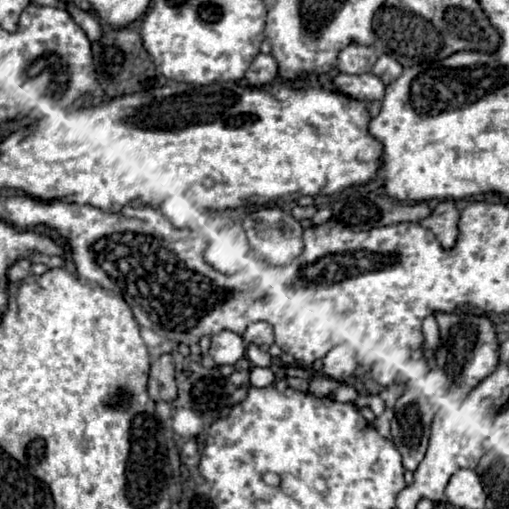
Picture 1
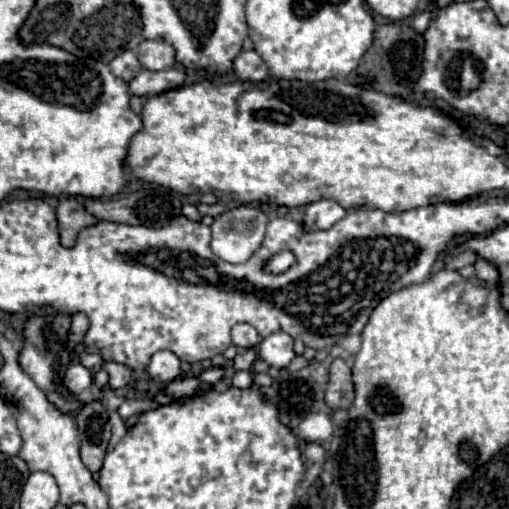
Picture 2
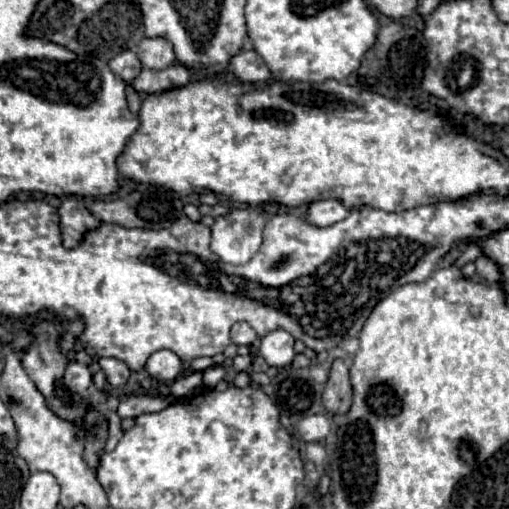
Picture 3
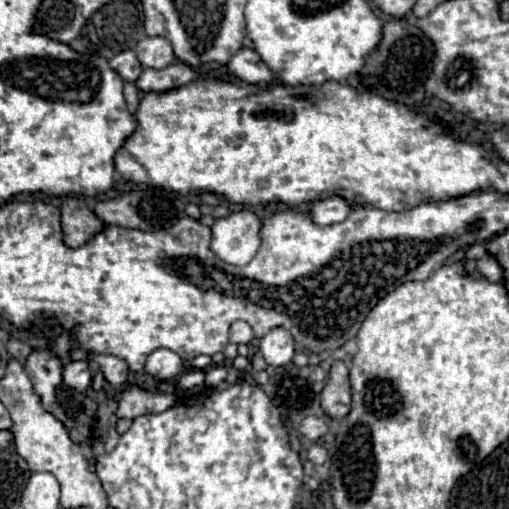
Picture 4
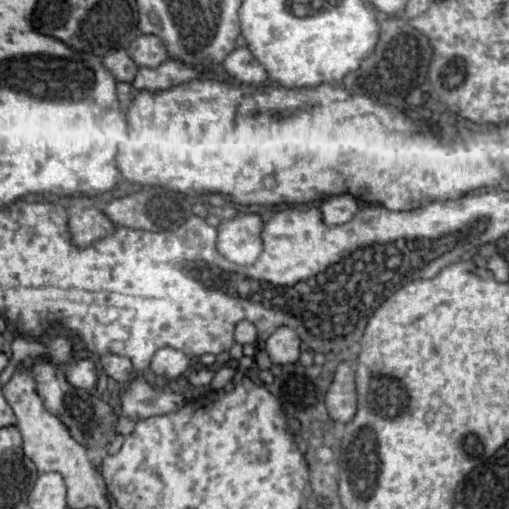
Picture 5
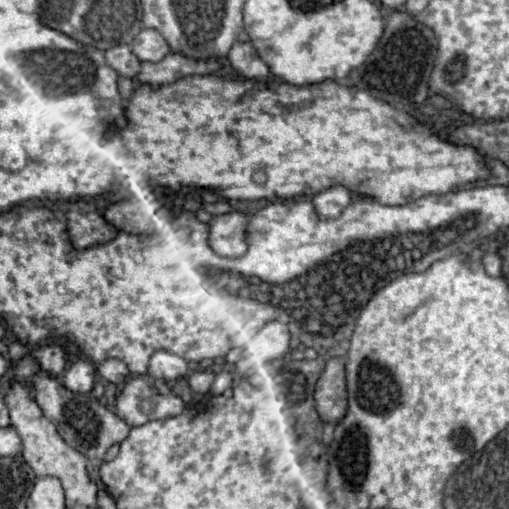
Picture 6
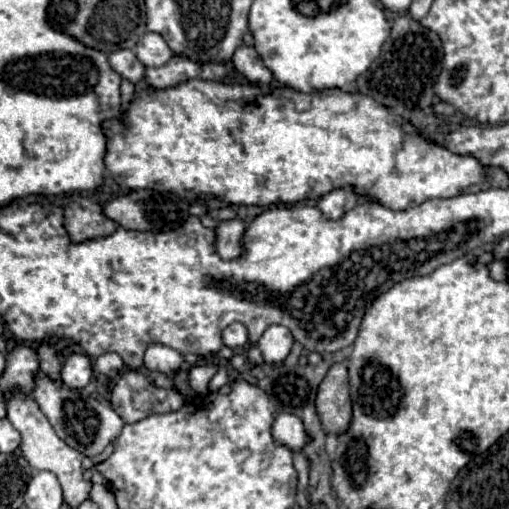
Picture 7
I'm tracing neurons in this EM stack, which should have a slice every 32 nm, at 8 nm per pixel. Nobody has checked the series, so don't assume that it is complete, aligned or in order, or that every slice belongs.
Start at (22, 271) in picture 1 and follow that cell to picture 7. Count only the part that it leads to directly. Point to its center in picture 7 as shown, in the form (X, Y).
(499, 269)

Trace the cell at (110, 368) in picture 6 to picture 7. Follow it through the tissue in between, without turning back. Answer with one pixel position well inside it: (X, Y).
(111, 365)

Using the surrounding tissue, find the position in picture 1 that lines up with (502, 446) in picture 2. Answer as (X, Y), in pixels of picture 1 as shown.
(2, 443)

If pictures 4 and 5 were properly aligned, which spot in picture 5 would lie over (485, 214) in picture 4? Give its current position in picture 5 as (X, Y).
(491, 214)

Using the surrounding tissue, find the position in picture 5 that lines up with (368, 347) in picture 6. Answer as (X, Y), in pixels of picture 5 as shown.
(377, 352)

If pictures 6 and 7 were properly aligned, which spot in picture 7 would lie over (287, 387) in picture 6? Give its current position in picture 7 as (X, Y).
(292, 391)

